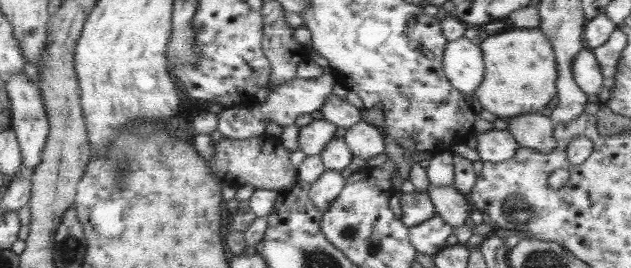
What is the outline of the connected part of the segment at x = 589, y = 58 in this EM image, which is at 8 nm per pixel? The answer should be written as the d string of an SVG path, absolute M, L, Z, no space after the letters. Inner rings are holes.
M584 48L573 60L573 79L579 88L589 94L599 94L603 88L603 75L596 56L589 48Z

